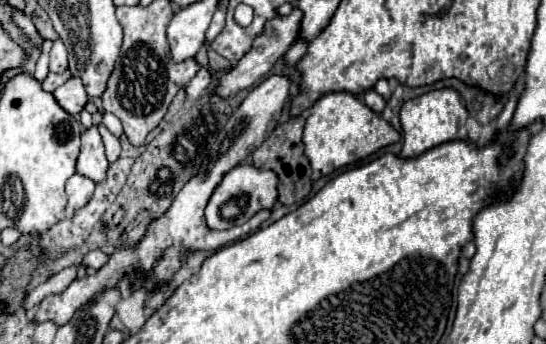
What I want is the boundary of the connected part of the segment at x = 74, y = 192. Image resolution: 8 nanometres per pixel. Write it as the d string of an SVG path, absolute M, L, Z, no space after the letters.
M75 173L75 175L67 181L69 205L67 205L65 215L67 215L67 217L73 217L77 209L85 207L85 205L89 203L89 199L93 197L93 191L95 191L95 183L93 183L93 181L87 181L87 177Z

